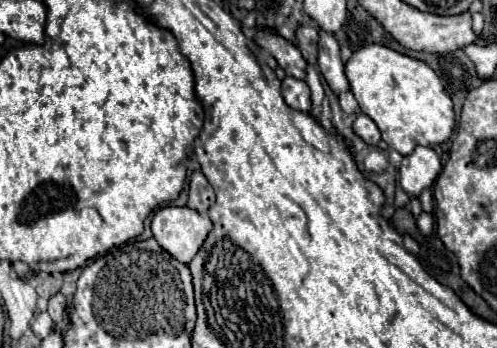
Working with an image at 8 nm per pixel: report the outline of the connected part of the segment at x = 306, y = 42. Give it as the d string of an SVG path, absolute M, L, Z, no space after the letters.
M298 25L296 29L296 41L298 49L302 51L304 59L310 63L316 63L316 27L310 25Z

